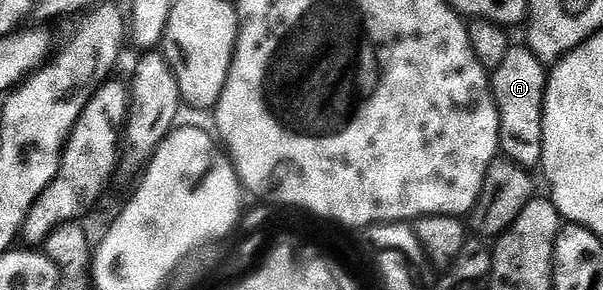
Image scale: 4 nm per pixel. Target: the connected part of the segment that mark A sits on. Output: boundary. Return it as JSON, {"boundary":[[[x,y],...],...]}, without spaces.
{"boundary":[[[526,45],[509,46],[506,61],[491,72],[492,96],[500,114],[500,151],[525,169],[539,168],[544,158],[544,94],[548,84],[545,63]]]}

